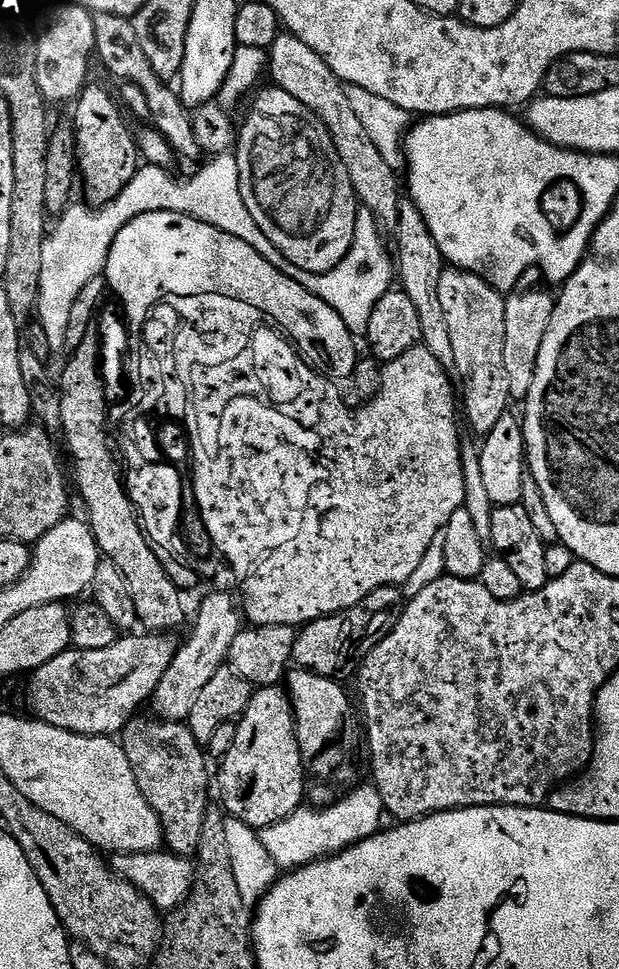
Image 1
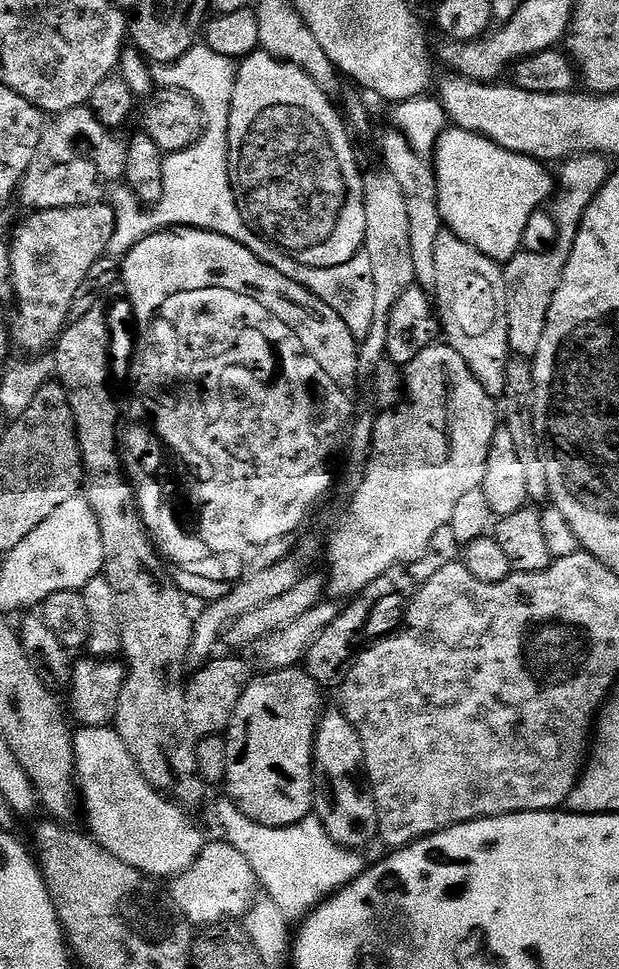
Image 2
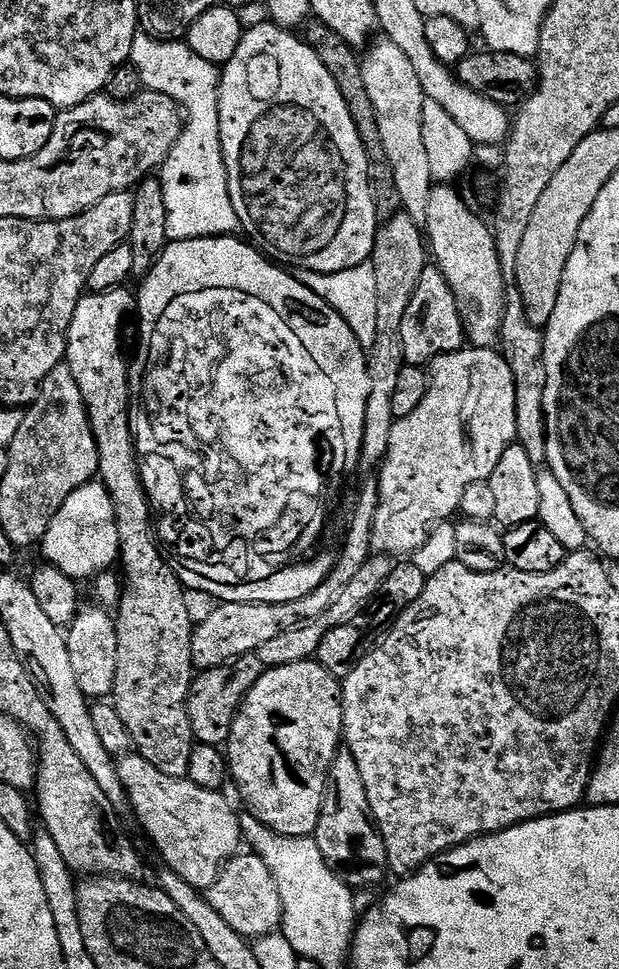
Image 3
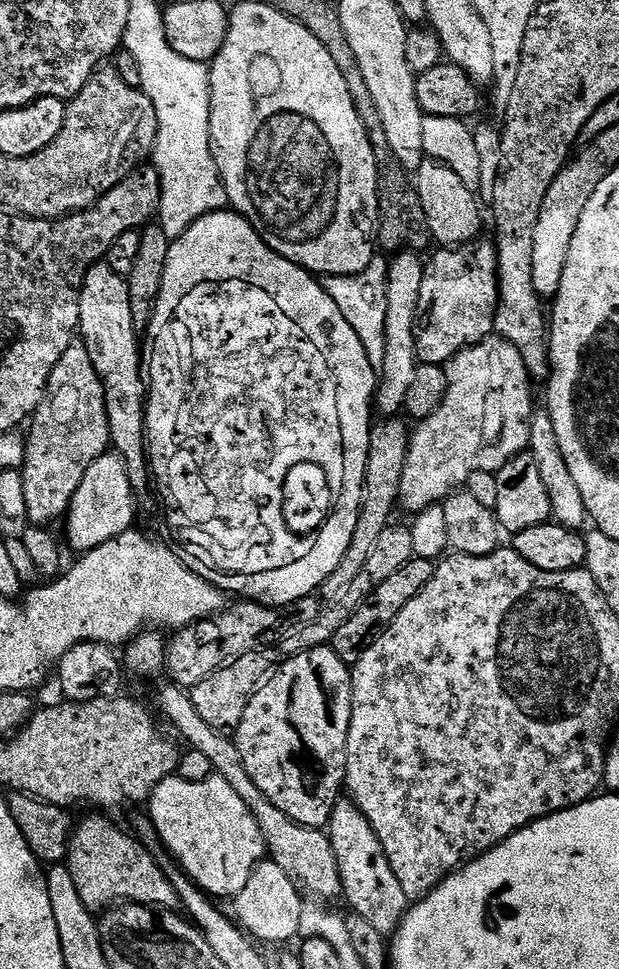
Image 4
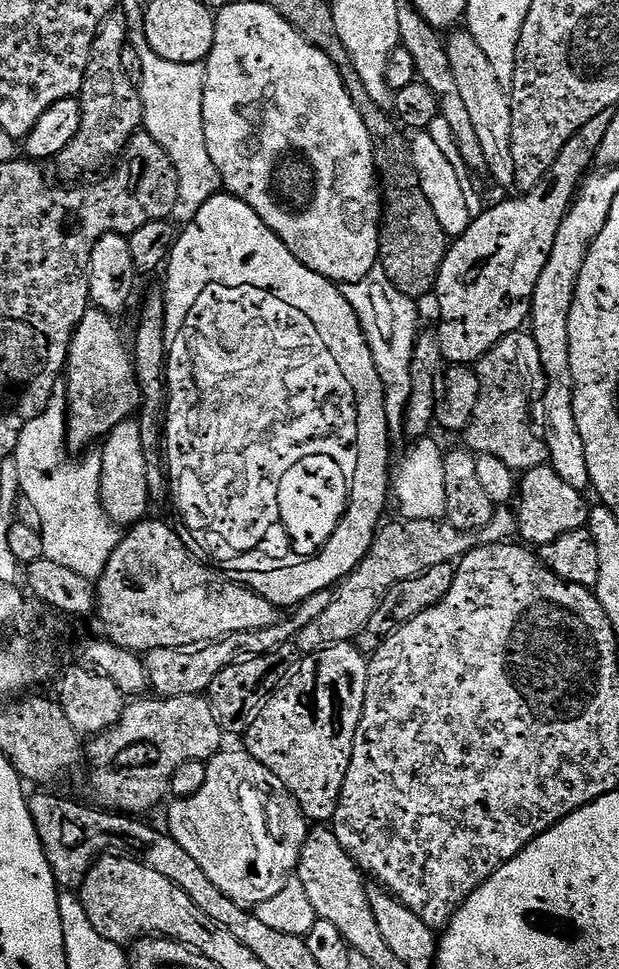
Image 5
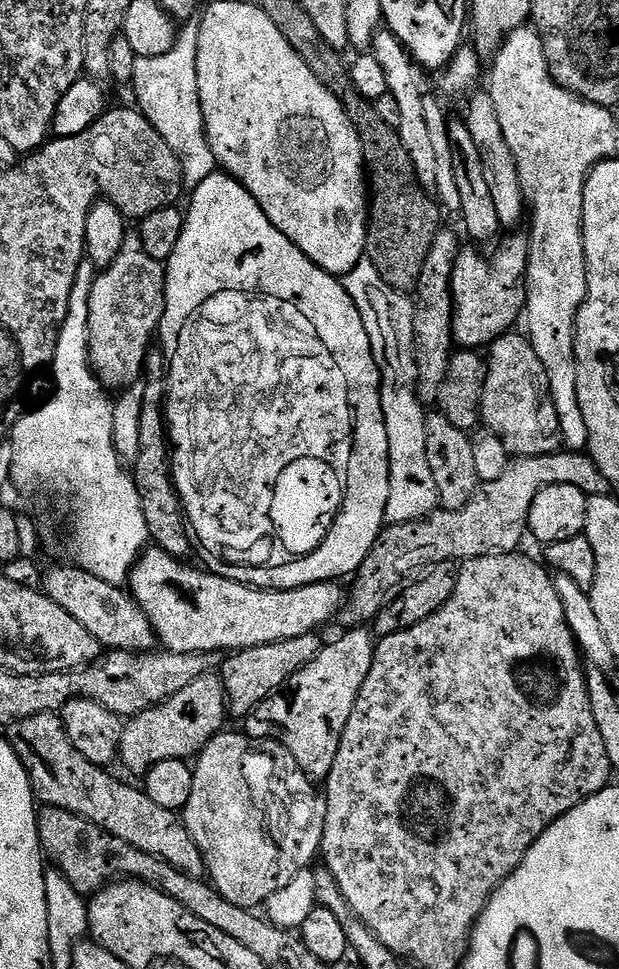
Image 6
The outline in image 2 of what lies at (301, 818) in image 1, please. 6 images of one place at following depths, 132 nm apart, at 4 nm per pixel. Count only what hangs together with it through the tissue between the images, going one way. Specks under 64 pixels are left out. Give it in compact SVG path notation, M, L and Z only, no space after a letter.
M221 799L216 808L216 820L220 823L223 839L228 841L254 870L257 881L262 885L267 897L281 908L289 921L296 922L308 915L313 908L323 904L329 896L350 882L354 882L364 873L366 861L359 851L343 848L326 830L320 817L313 814L302 822L285 828L267 828L254 822L236 803L230 799Z

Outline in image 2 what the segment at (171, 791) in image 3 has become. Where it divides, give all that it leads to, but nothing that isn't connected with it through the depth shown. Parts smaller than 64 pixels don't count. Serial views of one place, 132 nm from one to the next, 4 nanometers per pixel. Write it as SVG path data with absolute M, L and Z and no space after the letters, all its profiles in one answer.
M77 727L72 745L76 755L78 791L83 811L88 811L87 831L92 839L110 850L114 858L122 858L126 866L146 876L175 878L182 875L199 858L206 843L203 830L188 820L184 813L187 811L146 782L115 727Z

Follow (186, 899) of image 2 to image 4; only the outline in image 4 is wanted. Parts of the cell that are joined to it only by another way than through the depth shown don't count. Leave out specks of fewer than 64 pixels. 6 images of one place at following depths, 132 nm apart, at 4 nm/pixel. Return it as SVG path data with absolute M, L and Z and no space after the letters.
M261 862L250 874L246 886L234 897L235 919L253 941L265 940L268 944L280 944L283 940L297 939L300 936L300 923L305 901L295 880L273 862Z

